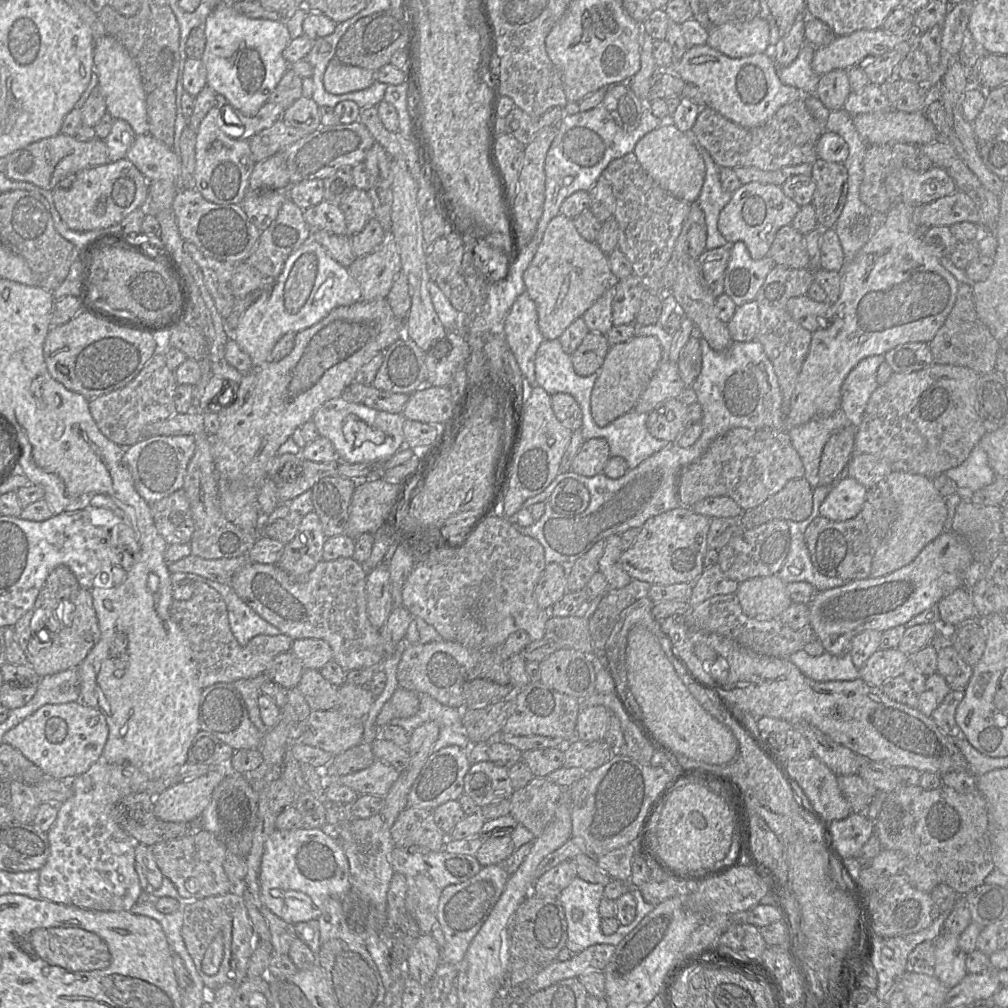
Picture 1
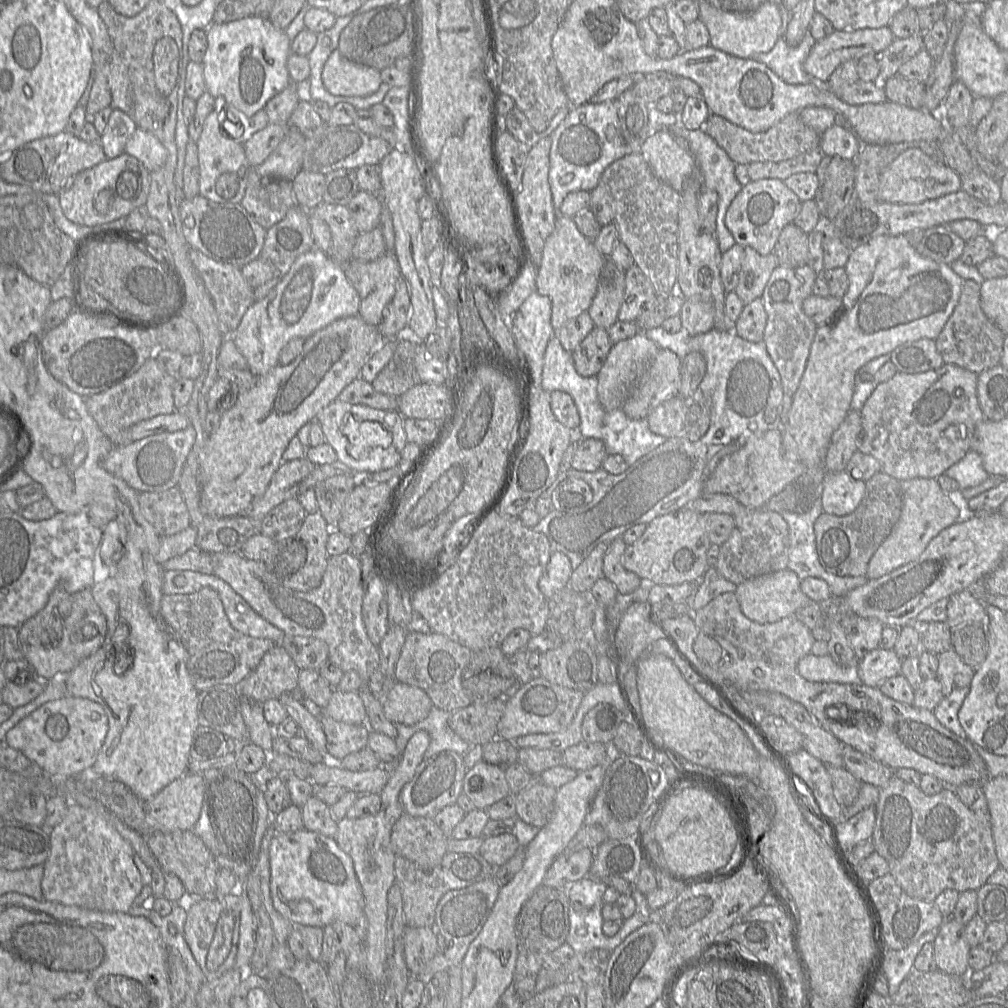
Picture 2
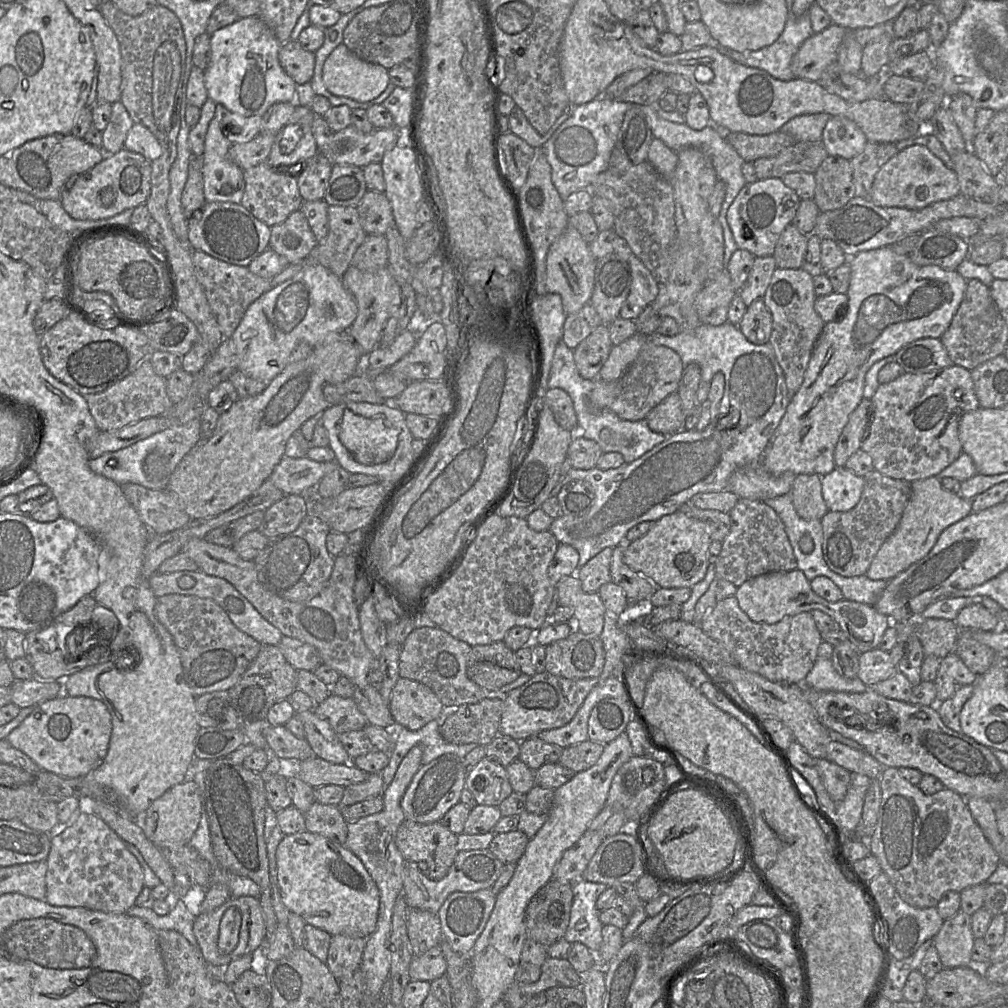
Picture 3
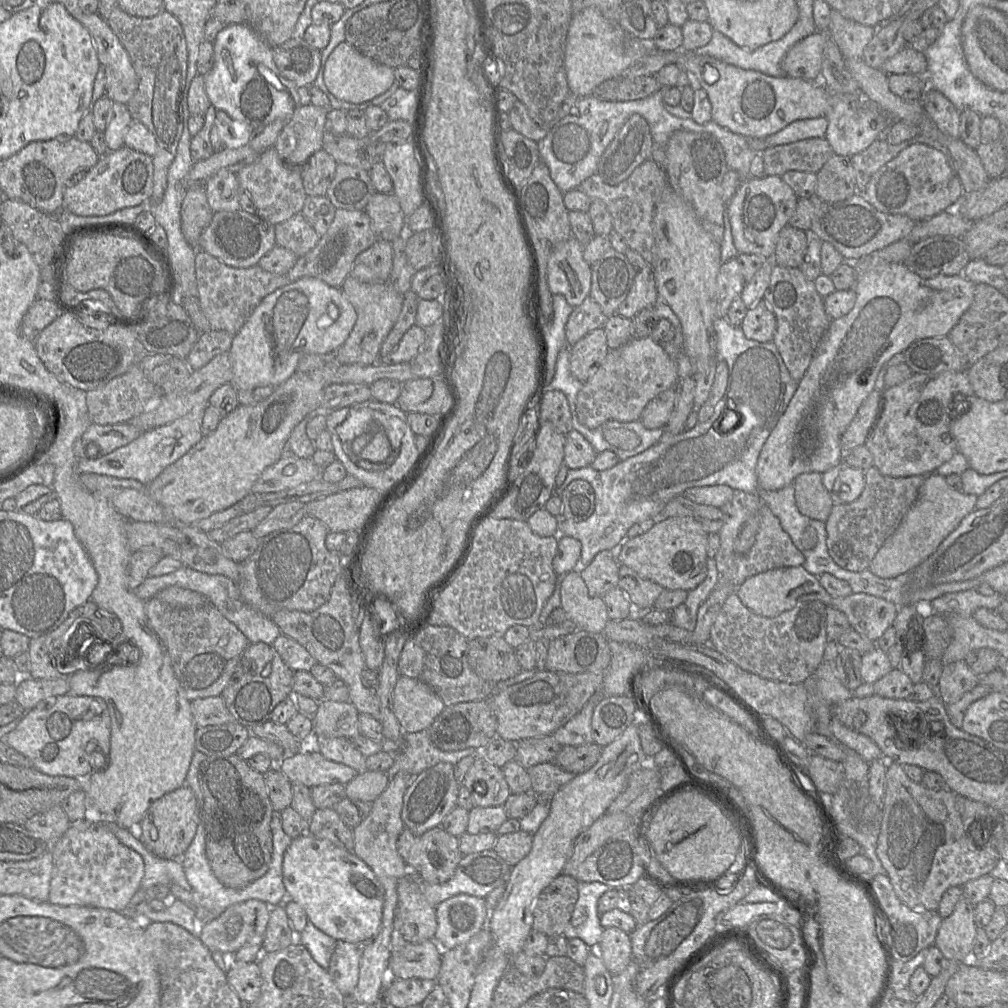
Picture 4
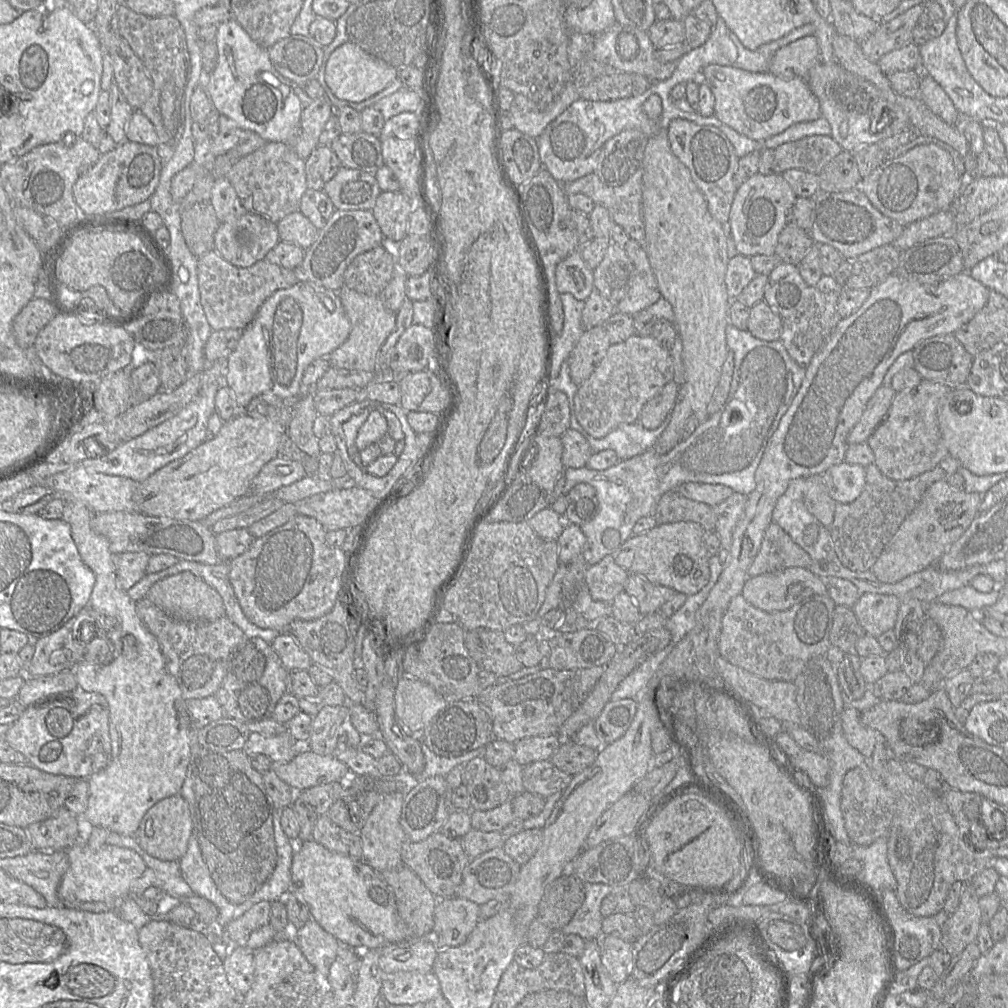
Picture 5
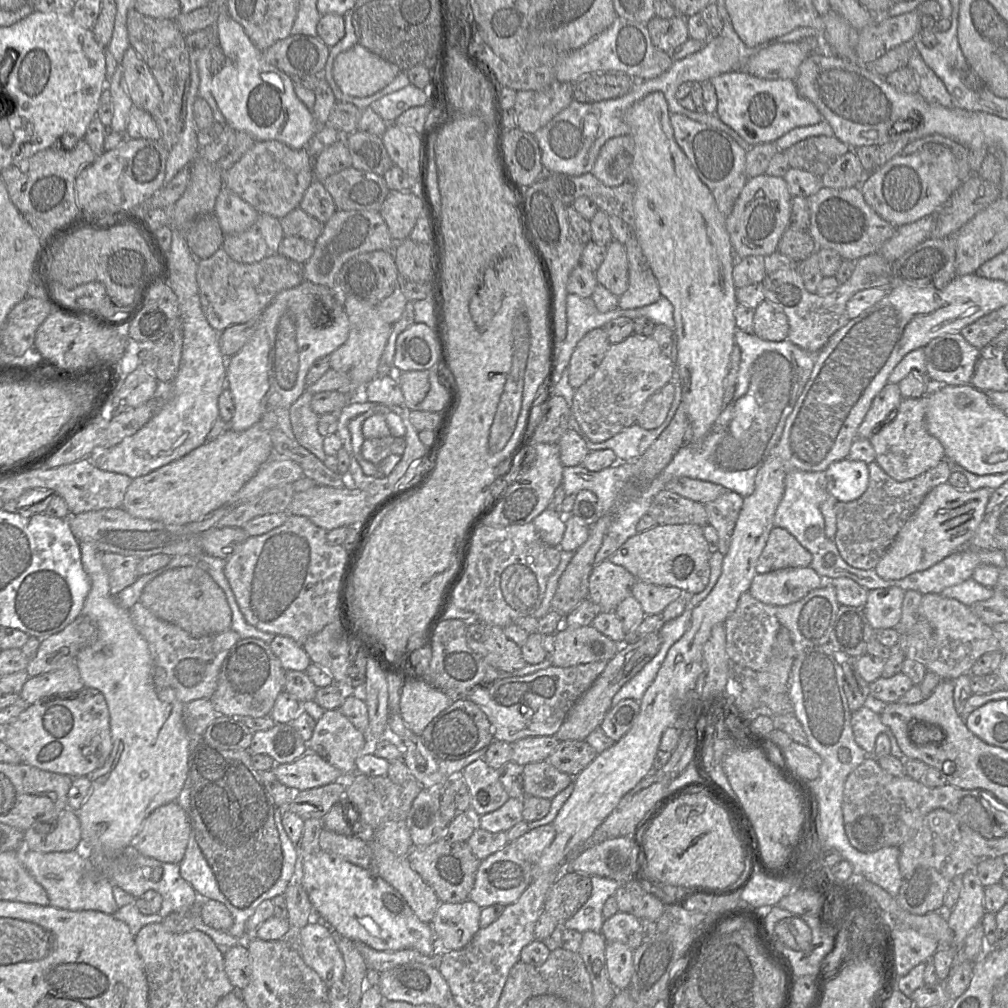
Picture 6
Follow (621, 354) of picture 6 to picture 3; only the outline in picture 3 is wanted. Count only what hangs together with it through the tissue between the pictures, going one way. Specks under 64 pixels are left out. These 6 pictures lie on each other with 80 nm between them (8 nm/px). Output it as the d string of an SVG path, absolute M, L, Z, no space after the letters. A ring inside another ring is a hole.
M647 338L637 358L618 379L591 379L594 380L594 388L586 396L586 405L592 411L612 410L624 420L645 419L655 406L677 391L684 367L680 356L674 350L655 345Z

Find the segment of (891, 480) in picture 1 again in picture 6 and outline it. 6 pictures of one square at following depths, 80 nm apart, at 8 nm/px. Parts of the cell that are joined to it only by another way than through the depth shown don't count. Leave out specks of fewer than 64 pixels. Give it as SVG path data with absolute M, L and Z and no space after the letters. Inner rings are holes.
M948 482L933 488L923 499L914 514L903 525L884 556L874 570L885 580L898 580L906 576L923 571L938 563L957 550L967 546L979 524L985 517L985 508L993 490L982 488L976 491L958 490Z

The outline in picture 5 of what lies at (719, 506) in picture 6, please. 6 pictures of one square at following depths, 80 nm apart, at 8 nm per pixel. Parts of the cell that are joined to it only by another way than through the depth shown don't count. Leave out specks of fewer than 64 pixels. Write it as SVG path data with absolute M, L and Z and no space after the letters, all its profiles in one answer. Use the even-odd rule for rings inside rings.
M733 492L726 500L712 507L716 516L714 531L720 539L717 556L722 565L730 553L733 531L744 512L746 501L746 495Z

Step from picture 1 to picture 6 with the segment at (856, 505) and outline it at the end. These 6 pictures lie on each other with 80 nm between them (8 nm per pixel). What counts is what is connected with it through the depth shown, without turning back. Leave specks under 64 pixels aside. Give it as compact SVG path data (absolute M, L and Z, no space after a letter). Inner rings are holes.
M848 457L834 462L825 470L826 489L840 502L858 499L869 483L868 464Z

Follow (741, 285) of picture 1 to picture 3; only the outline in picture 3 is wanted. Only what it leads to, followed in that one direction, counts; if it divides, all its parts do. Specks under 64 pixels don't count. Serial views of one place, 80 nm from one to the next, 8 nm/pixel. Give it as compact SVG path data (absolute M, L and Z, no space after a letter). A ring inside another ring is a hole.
M773 256L754 258L747 281L738 292L746 306L763 298L776 267Z

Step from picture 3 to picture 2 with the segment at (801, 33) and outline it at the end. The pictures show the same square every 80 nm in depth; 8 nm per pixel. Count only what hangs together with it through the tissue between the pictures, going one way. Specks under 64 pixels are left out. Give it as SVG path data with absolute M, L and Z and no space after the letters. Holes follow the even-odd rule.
M808 30L800 43L794 47L789 46L781 35L770 51L754 55L751 59L765 64L788 84L806 84L812 79L805 72L803 63L815 42Z

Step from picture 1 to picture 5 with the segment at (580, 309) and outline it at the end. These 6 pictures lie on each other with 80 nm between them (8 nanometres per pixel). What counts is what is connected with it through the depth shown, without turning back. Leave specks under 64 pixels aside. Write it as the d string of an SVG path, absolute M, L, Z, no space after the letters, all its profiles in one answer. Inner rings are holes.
M580 250L557 265L555 279L560 294L570 293L577 300L585 301L593 289L593 270L582 259Z

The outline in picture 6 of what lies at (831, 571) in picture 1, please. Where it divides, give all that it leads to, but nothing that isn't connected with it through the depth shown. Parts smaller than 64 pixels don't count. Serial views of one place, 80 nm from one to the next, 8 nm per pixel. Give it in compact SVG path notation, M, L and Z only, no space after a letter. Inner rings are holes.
M947 460L903 482L891 478L875 461L868 464L868 470L869 483L866 491L854 501L837 501L835 504L837 529L833 540L843 560L851 567L861 570L876 567L926 495L936 486L947 483L952 473L951 465Z

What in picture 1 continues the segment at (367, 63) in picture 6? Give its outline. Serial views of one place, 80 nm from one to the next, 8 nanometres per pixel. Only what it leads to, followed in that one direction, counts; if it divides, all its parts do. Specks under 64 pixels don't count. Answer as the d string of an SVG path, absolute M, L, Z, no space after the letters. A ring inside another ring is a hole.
M335 56L328 64L323 85L327 92L341 95L363 90L376 81L376 71L341 63Z

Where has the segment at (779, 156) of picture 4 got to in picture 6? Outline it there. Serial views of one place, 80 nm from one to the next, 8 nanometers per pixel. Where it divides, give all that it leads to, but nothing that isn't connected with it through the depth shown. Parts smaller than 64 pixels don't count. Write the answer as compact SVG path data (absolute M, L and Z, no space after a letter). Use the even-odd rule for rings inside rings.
M811 136L782 151L791 168L821 177L837 158L851 148L835 136Z

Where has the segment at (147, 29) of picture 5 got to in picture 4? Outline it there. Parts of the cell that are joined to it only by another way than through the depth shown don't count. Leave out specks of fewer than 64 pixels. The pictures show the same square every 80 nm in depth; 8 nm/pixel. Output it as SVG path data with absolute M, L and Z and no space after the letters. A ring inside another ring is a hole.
M115 6L106 22L129 54L138 87L126 104L132 121L139 121L153 134L157 152L153 156L152 204L159 204L167 187L167 173L183 132L183 96L187 79L188 52L180 22L166 10L153 17L132 16Z

